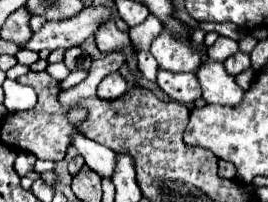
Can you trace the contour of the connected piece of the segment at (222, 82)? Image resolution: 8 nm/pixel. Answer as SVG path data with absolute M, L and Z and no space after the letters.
M210 57L202 61L200 67L196 69L196 79L200 83L202 99L206 99L206 103L238 105L238 101L242 101L244 91L236 85L234 77L226 73L222 63Z

